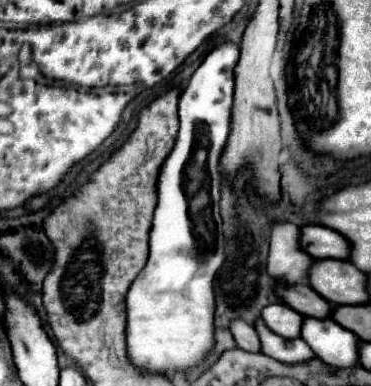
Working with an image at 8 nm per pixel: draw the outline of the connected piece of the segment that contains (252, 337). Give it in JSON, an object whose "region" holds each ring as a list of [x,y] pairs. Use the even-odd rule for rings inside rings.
{"region":[[[232,320],[230,324],[230,332],[238,344],[238,348],[248,350],[248,352],[260,352],[260,340],[258,340],[258,332],[246,324],[244,320]]]}

